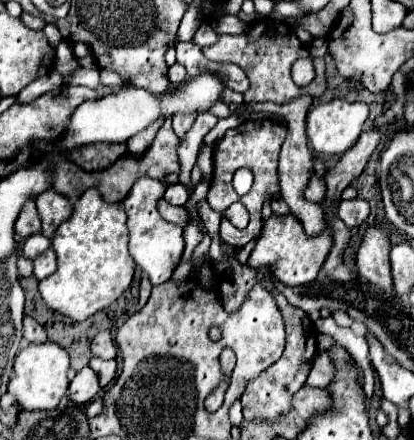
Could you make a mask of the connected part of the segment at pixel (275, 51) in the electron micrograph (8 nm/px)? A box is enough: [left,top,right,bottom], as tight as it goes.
[202,17,326,103]

